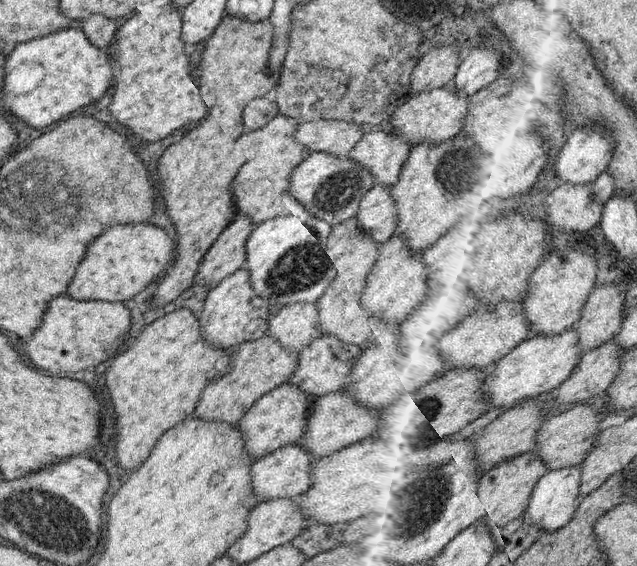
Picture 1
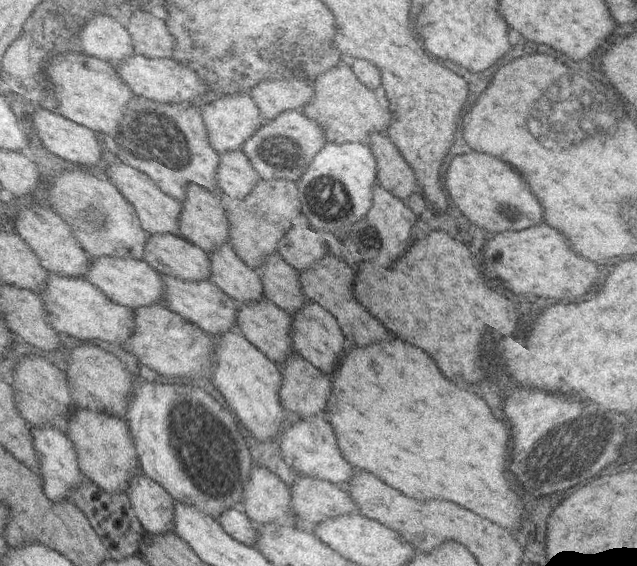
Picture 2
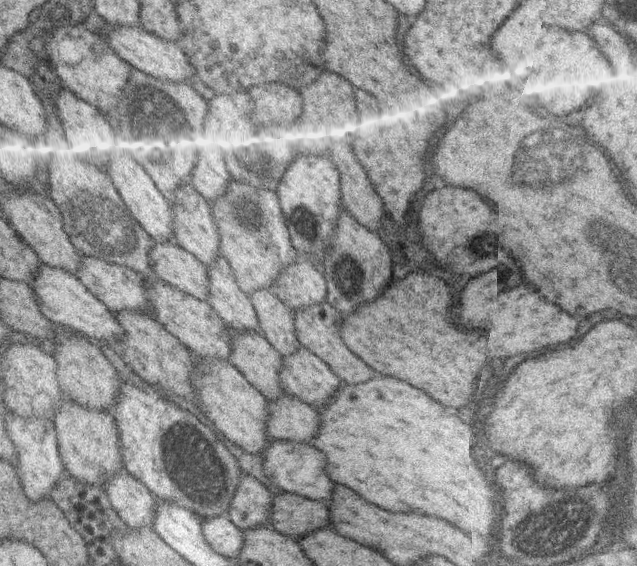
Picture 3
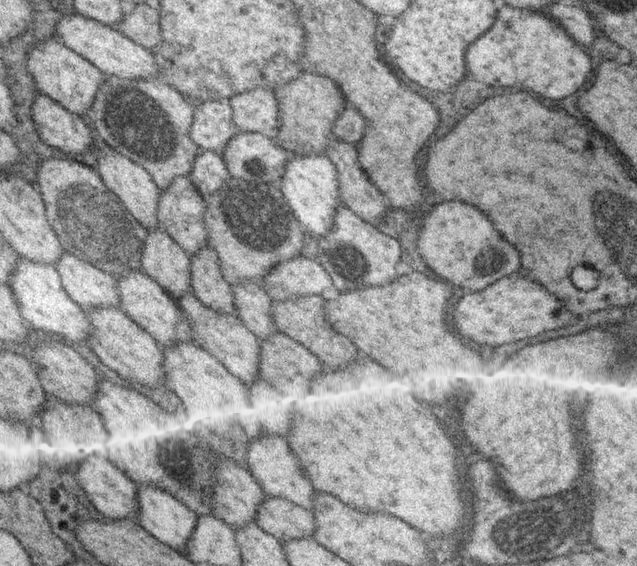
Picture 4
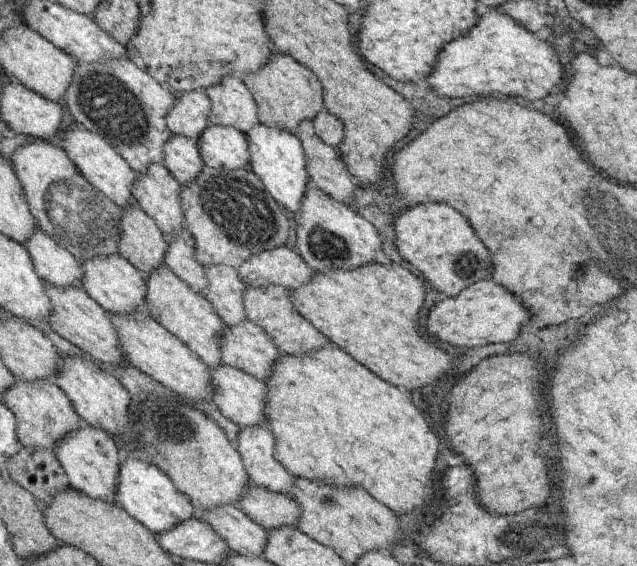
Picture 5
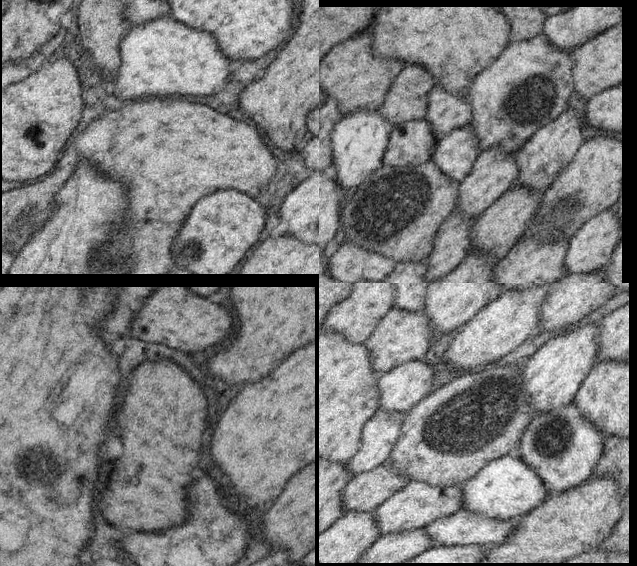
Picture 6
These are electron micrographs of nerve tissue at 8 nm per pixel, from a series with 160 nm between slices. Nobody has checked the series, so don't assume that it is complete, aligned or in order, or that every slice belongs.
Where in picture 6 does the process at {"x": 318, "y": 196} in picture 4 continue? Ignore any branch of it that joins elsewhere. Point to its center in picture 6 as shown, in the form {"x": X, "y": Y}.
{"x": 359, "y": 142}

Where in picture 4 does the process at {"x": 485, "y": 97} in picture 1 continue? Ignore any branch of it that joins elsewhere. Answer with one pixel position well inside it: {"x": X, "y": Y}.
{"x": 71, "y": 81}

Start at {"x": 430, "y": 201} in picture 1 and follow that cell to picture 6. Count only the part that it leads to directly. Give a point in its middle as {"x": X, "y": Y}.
{"x": 530, "y": 84}

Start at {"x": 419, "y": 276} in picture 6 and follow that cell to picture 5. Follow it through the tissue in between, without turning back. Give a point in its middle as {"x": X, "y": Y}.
{"x": 224, "y": 288}

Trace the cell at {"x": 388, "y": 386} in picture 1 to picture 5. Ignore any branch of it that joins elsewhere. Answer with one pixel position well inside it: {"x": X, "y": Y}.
{"x": 180, "y": 259}

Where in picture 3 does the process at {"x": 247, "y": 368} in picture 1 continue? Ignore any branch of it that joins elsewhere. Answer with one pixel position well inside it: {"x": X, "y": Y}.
{"x": 317, "y": 331}

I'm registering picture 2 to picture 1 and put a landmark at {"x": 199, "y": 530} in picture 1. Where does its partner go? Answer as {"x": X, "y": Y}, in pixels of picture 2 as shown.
{"x": 414, "y": 459}

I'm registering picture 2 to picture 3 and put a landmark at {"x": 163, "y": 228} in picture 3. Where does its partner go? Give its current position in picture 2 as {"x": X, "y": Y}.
{"x": 149, "y": 207}

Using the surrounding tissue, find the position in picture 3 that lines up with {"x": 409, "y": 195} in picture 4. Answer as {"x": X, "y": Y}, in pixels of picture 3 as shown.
{"x": 389, "y": 180}

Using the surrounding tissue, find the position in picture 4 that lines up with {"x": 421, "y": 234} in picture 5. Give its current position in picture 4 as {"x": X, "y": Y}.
{"x": 428, "y": 234}

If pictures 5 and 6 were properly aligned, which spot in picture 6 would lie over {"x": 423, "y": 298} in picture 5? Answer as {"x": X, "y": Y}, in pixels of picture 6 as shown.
{"x": 213, "y": 295}

